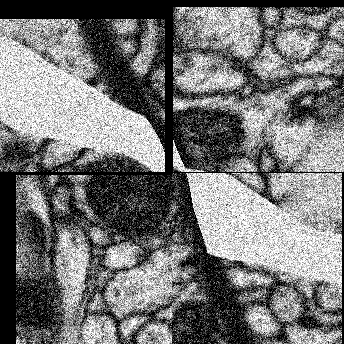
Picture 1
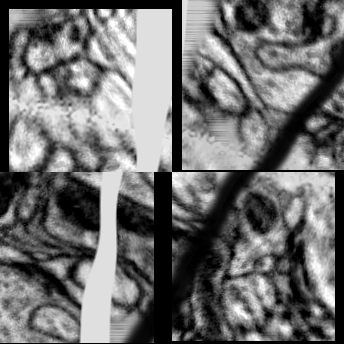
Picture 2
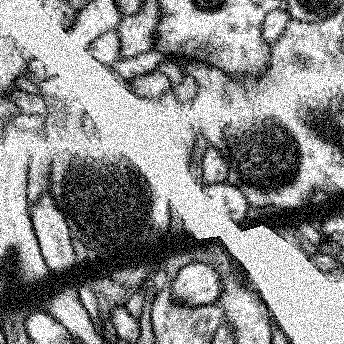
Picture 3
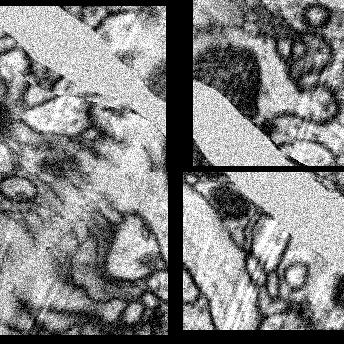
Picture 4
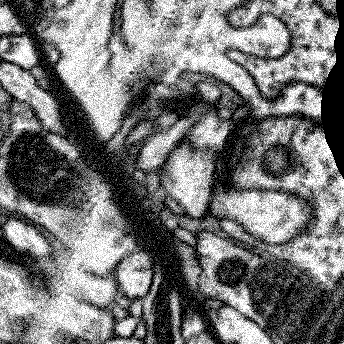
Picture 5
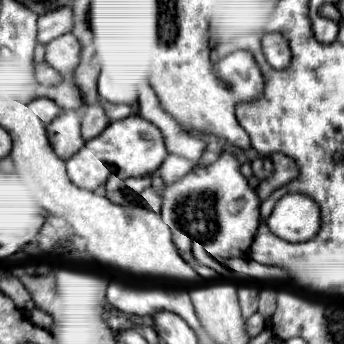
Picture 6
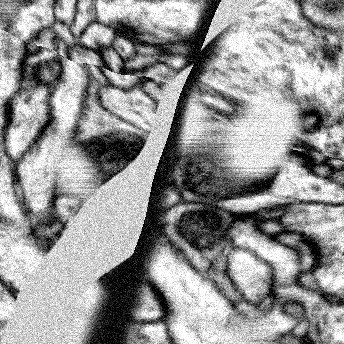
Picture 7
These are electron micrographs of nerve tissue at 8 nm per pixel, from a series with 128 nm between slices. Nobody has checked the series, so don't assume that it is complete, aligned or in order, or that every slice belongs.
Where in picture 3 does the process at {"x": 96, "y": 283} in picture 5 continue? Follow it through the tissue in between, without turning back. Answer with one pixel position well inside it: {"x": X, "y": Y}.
{"x": 126, "y": 326}

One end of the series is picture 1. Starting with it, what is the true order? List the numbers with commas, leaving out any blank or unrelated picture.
1, 3, 7, 4, 6, 2, 5

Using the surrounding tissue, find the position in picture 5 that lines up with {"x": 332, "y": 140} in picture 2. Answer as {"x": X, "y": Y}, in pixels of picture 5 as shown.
{"x": 254, "y": 138}

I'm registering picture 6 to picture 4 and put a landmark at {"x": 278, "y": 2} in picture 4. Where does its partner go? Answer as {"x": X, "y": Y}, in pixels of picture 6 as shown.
{"x": 254, "y": 119}

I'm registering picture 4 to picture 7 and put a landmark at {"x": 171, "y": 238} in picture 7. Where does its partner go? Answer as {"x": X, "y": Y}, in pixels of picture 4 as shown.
{"x": 198, "y": 213}

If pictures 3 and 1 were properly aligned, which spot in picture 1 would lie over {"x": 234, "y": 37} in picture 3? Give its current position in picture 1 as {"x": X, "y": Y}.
{"x": 224, "y": 28}

